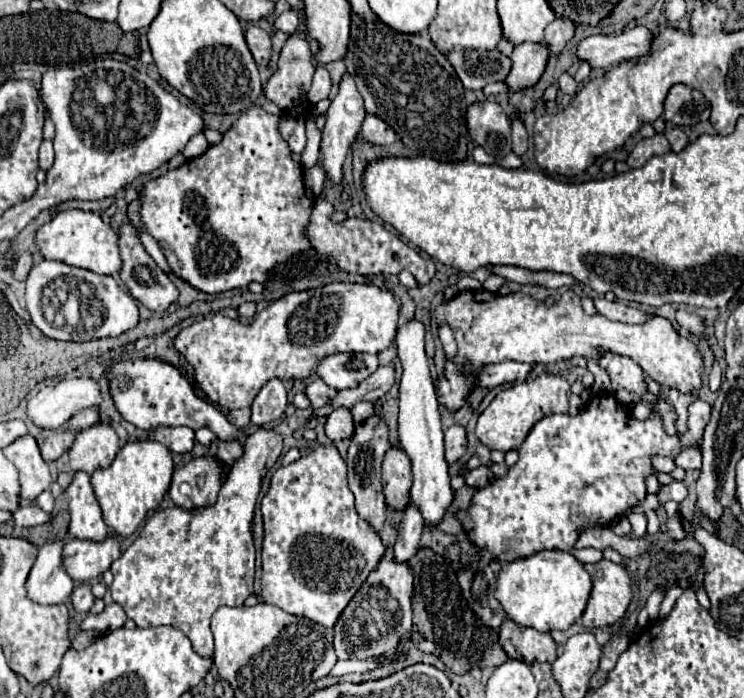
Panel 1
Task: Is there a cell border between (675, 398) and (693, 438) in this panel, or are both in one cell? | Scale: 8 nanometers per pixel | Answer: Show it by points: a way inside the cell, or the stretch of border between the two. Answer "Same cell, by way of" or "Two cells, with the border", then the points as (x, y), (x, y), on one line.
Two cells, with the border (680, 436), (687, 430), (689, 405), (695, 399), (698, 398)

